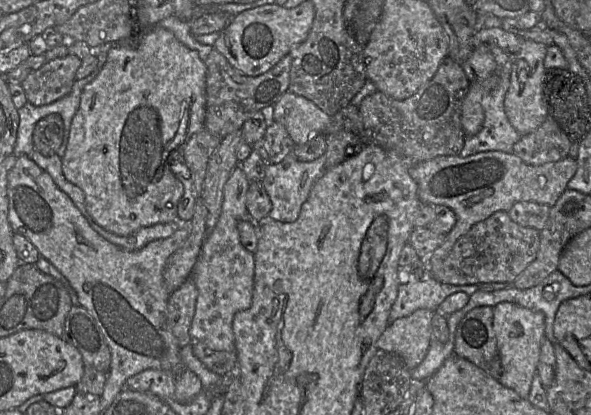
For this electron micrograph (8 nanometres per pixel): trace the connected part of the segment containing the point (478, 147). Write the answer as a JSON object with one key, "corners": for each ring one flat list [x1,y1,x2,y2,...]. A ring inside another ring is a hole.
{"corners":[[511,56,502,67,497,67,499,83,482,100,485,119,482,129,474,136,465,138,459,156,467,157,479,152,501,151,512,153,521,135,509,122,504,110,504,98,510,84]]}

